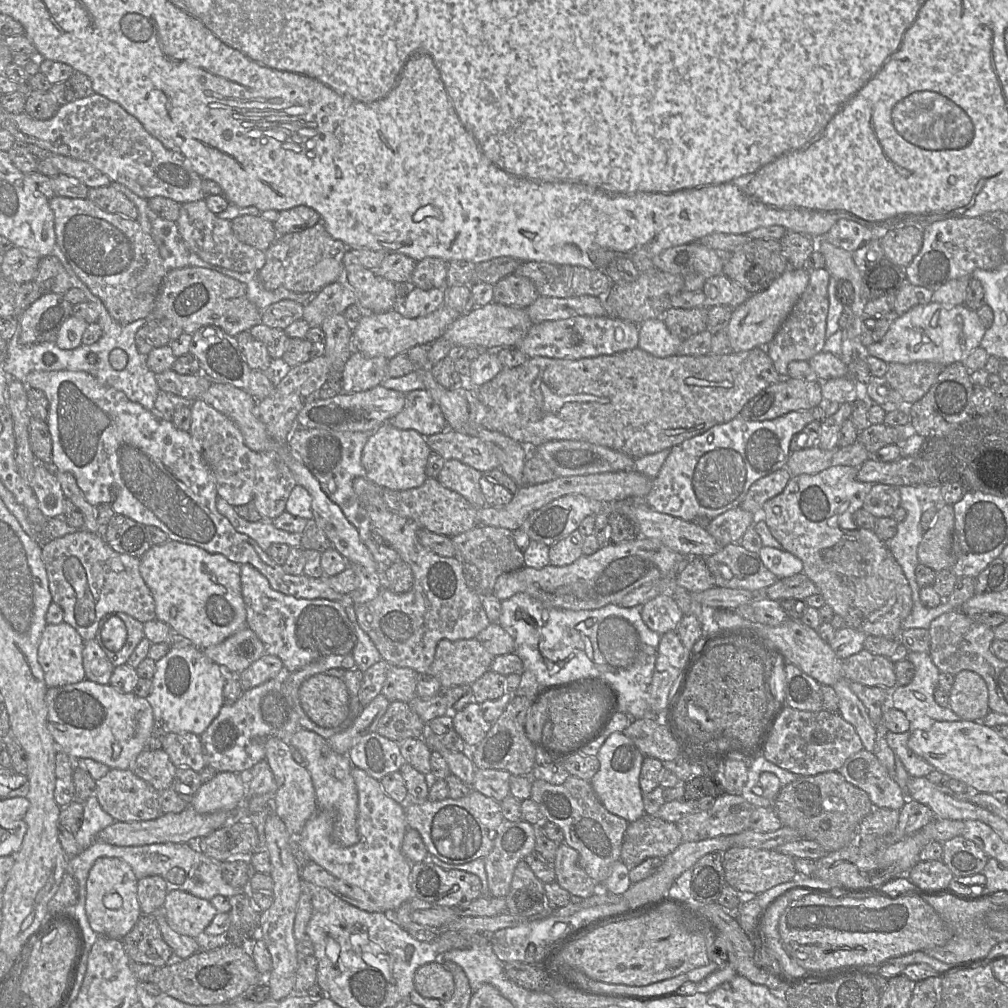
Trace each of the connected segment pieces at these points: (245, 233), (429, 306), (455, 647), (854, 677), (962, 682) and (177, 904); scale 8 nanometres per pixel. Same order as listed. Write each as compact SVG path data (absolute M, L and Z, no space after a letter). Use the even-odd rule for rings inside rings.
M239 215L231 220L231 226L240 241L264 252L279 236L274 224L261 215Z
M414 287L405 297L397 298L394 310L406 318L427 316L444 305L445 288L422 290Z
M476 638L442 639L427 674L434 676L443 689L471 685L490 670L494 658Z
M865 649L842 660L843 678L848 682L857 682L866 686L881 686L893 690L896 684L894 663L885 656L874 655Z
M963 670L954 676L954 684L949 691L949 707L961 720L980 721L991 711L989 692L985 680L977 673Z
M182 890L169 891L163 908L169 925L193 938L198 938L218 913L211 901Z

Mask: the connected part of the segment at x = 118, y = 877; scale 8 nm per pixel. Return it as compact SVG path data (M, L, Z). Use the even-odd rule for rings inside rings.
M100 857L90 869L86 883L86 914L100 936L122 940L142 915L137 896L138 879L131 866L120 858Z

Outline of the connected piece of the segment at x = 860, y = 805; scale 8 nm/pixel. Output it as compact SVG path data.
M838 771L800 776L781 787L773 802L773 809L782 826L797 830L802 839L816 841L827 852L837 851L855 843L860 822L873 808L868 794L847 782Z

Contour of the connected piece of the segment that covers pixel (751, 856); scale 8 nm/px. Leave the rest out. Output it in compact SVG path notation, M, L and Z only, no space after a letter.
M731 847L723 853L725 878L731 887L743 895L759 895L776 885L798 877L795 858L782 854L776 849Z

